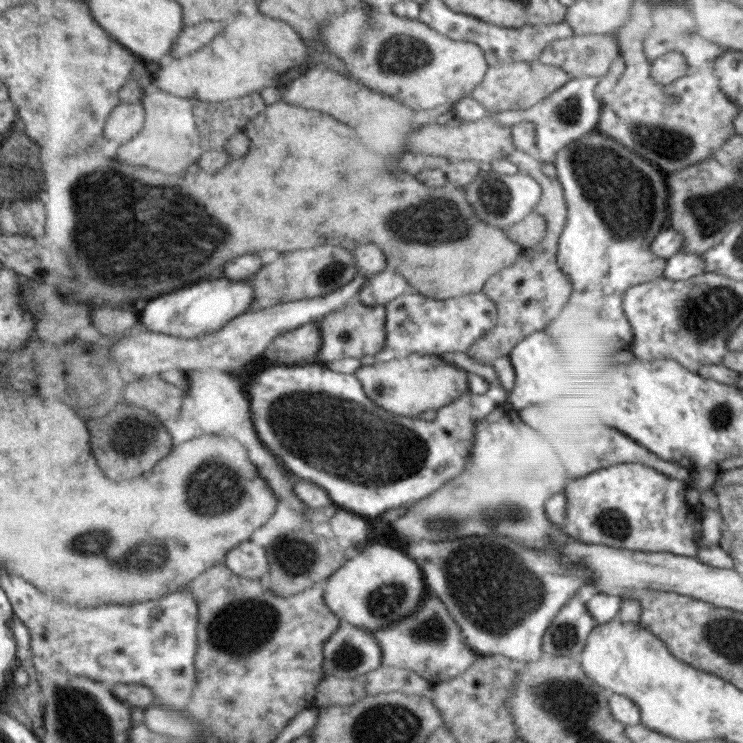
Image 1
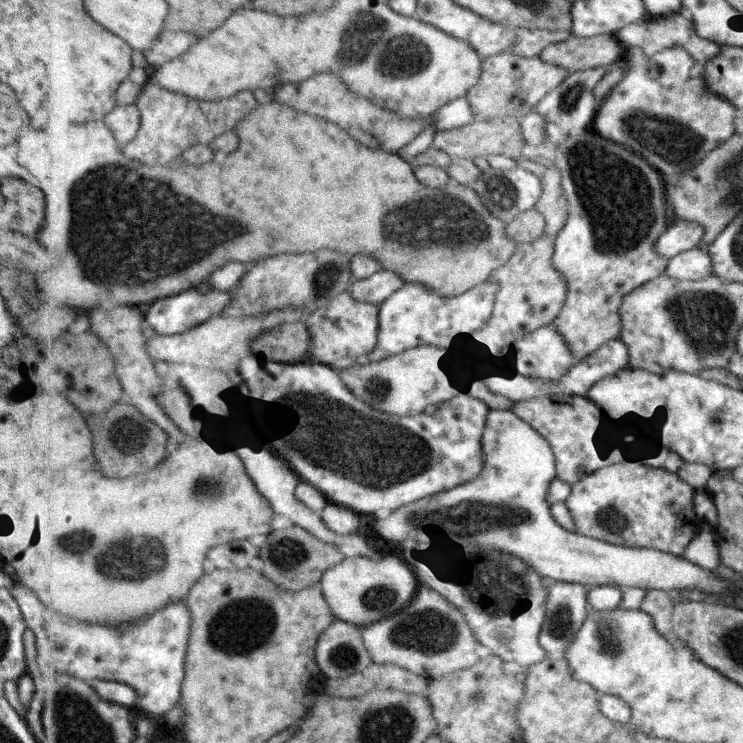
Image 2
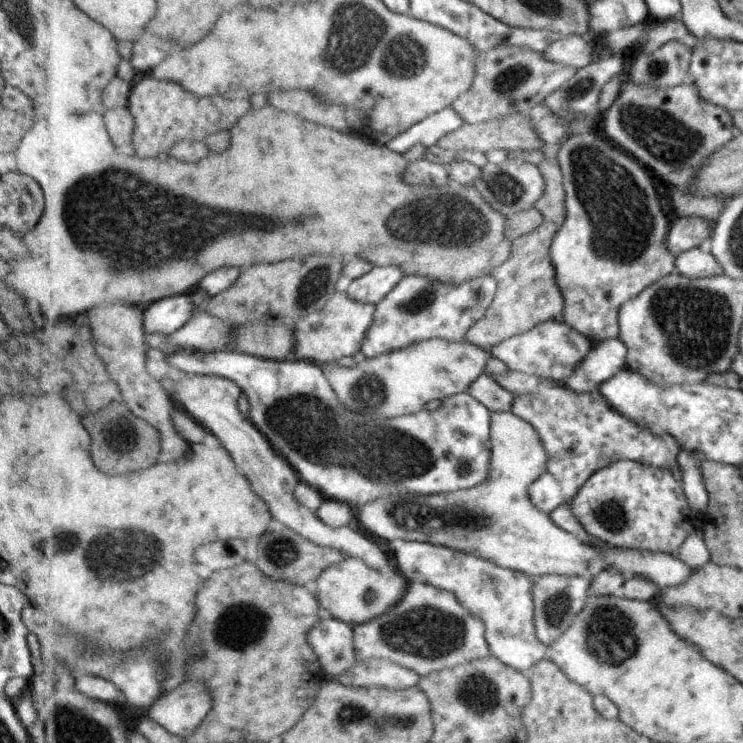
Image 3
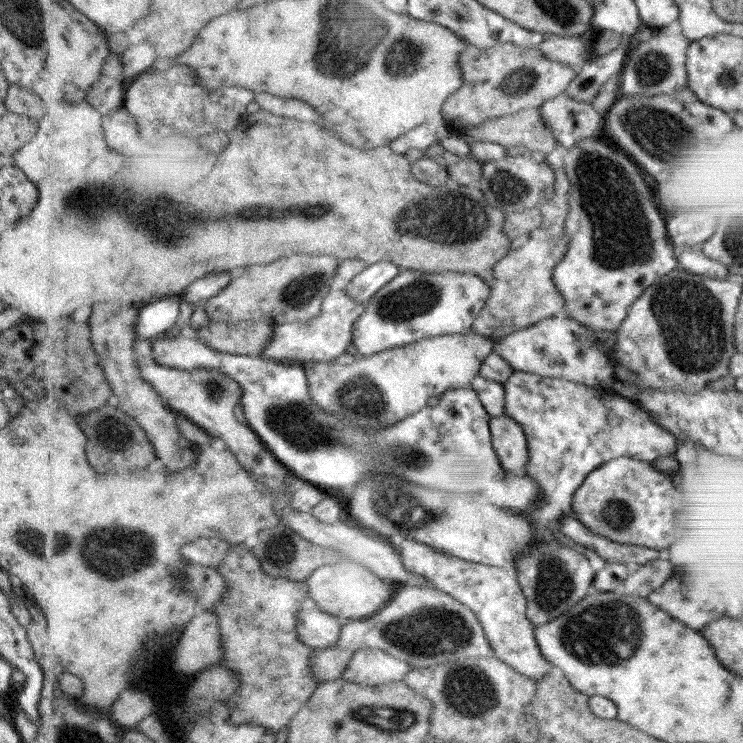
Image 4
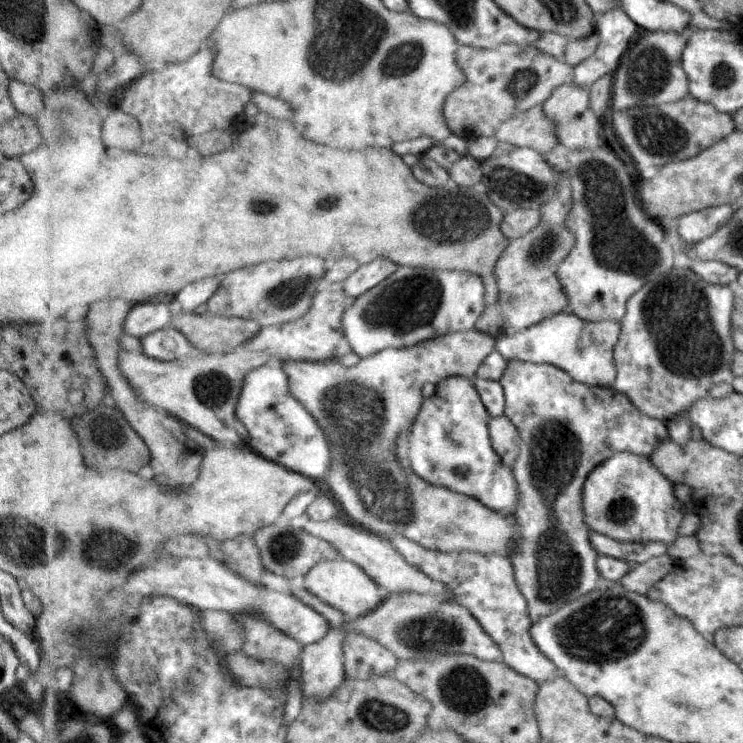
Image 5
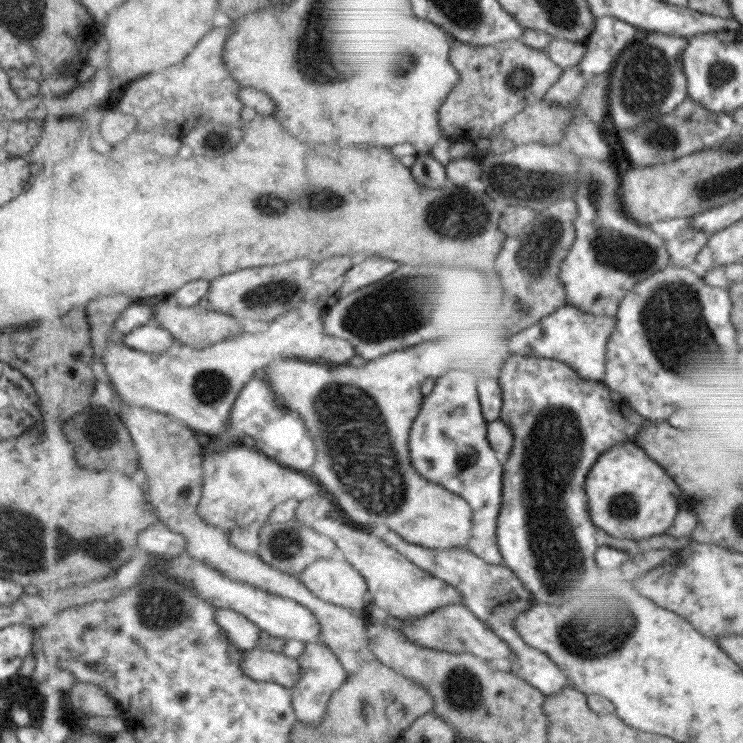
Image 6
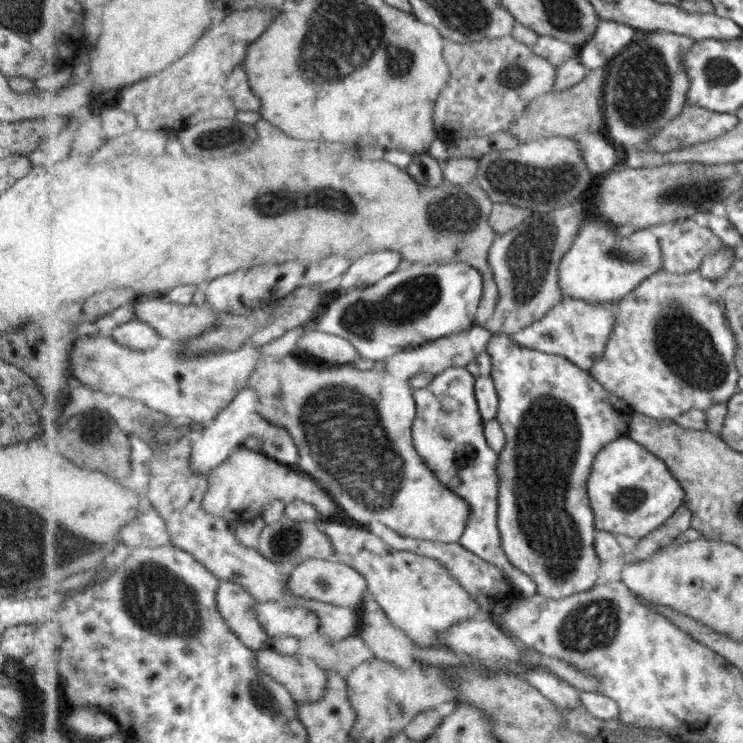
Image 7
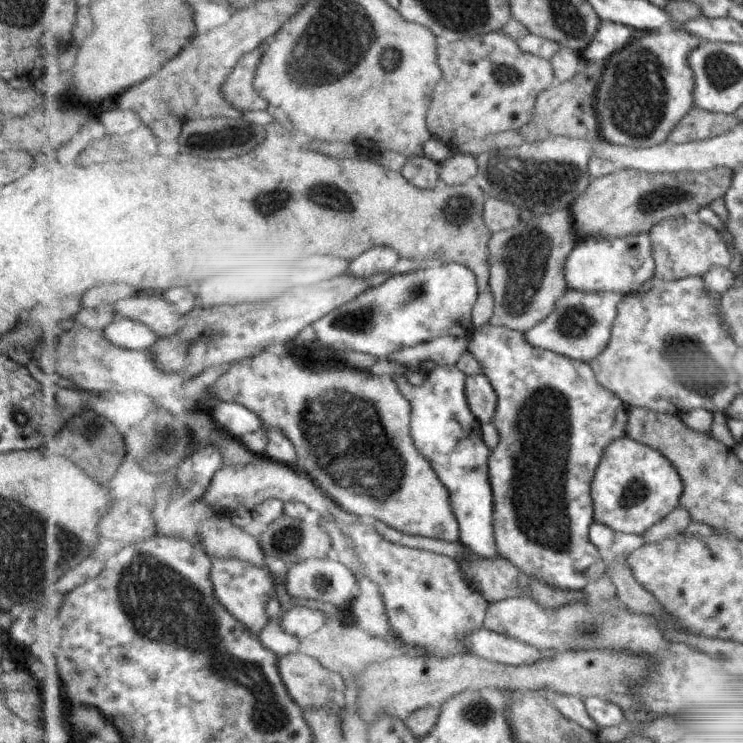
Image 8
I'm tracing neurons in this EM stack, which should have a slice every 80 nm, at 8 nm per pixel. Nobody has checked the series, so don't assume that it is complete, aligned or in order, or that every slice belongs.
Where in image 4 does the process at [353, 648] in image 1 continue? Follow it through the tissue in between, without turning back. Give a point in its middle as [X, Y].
[319, 630]

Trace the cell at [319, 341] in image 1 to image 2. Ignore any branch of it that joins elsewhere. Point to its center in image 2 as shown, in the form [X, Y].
[291, 344]

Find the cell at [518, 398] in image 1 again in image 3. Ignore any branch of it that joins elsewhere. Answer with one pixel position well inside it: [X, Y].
[553, 350]

